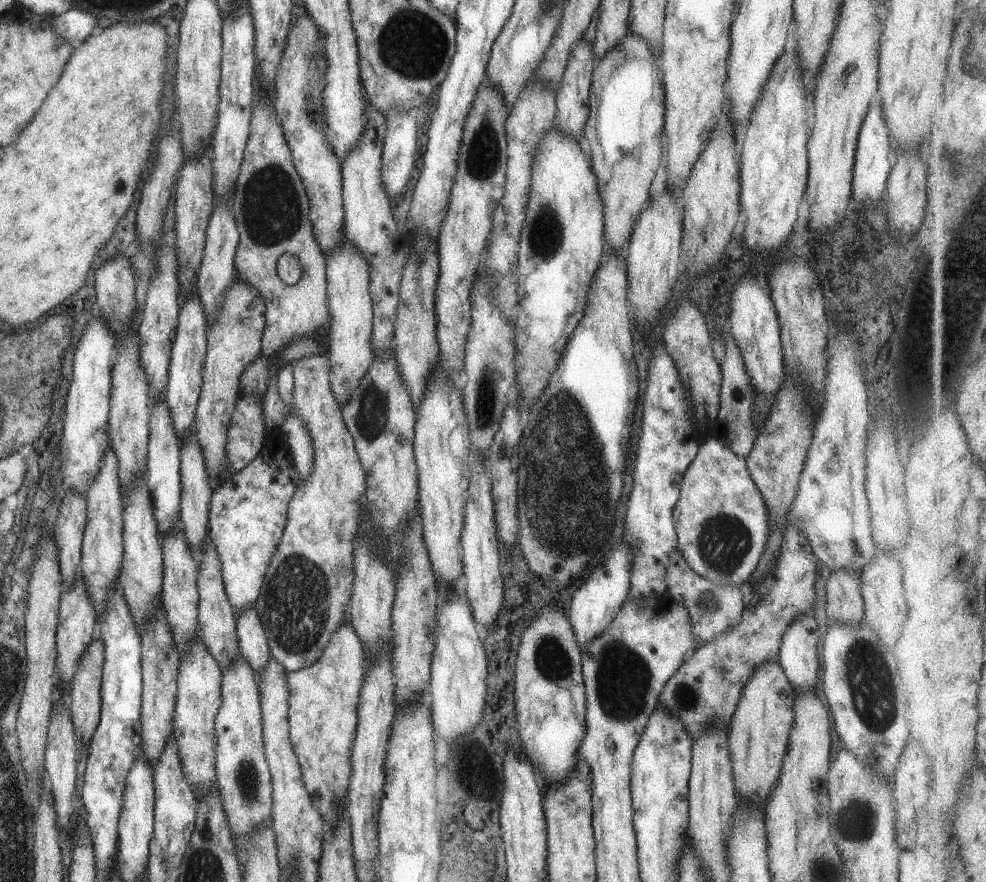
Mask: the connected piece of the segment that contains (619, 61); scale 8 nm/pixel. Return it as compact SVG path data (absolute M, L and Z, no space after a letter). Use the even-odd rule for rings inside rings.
M629 31L595 63L592 72L583 142L602 202L603 238L611 253L619 253L625 241L628 242L639 213L649 201L647 189L661 162L659 138L663 128L664 93L658 77L658 60L648 44Z

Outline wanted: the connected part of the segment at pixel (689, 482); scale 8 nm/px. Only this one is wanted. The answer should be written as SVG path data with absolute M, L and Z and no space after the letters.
M710 434L698 446L695 458L683 473L672 519L676 532L676 549L683 555L687 566L705 580L730 587L744 583L752 568L755 568L770 527L766 508L751 480L745 459L733 454L721 440Z

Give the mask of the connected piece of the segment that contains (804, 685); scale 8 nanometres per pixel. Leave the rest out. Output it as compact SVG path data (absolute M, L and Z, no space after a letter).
M813 614L798 615L781 637L779 666L793 691L813 693L817 682L817 624Z

